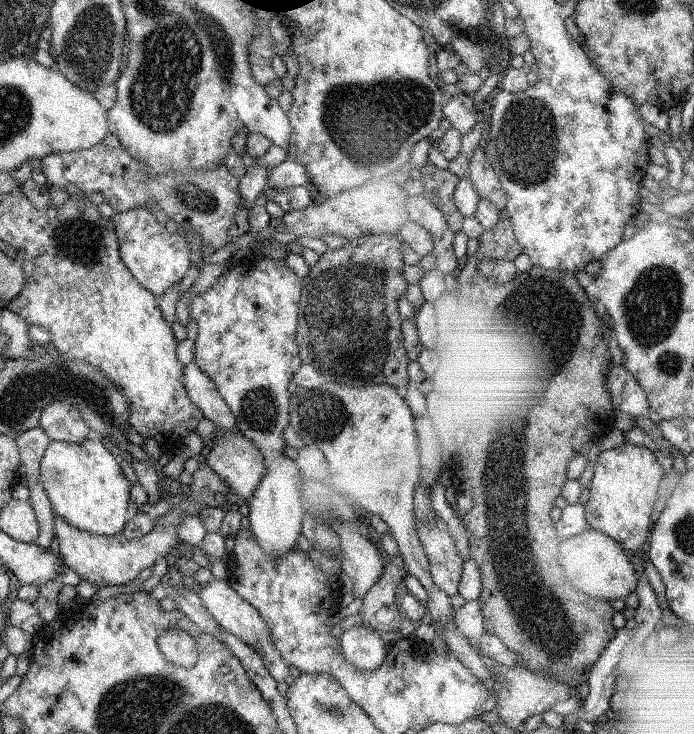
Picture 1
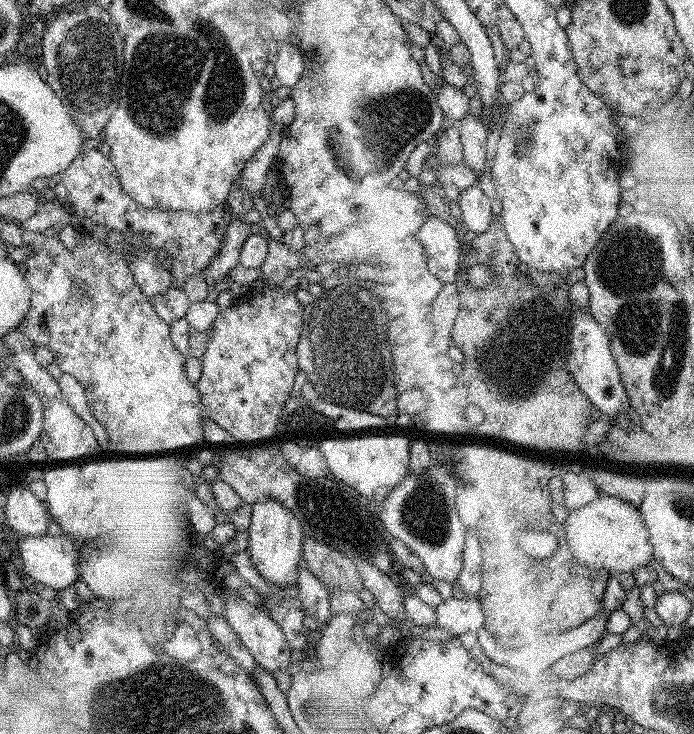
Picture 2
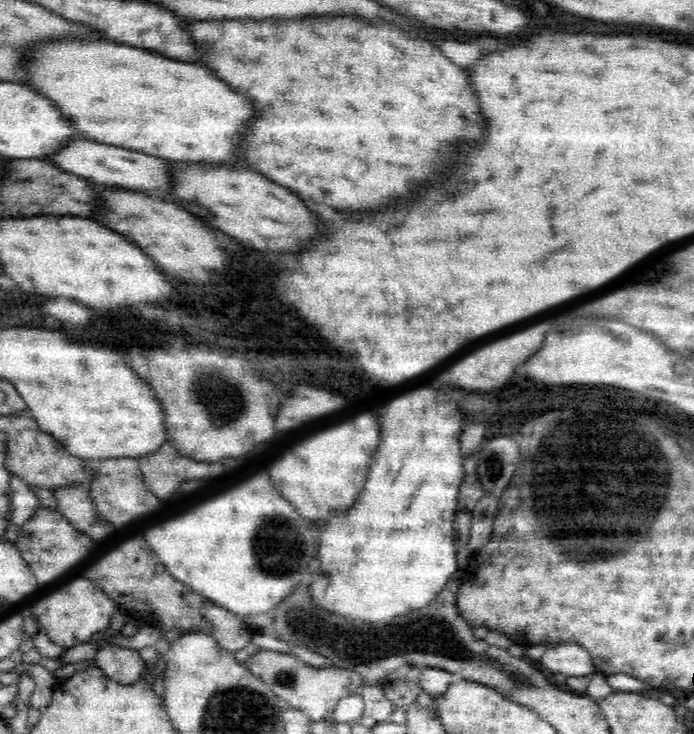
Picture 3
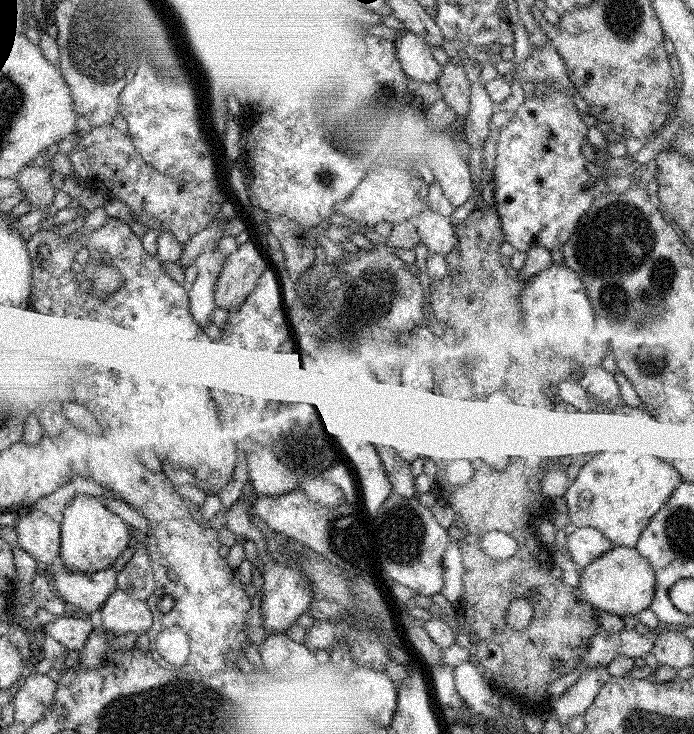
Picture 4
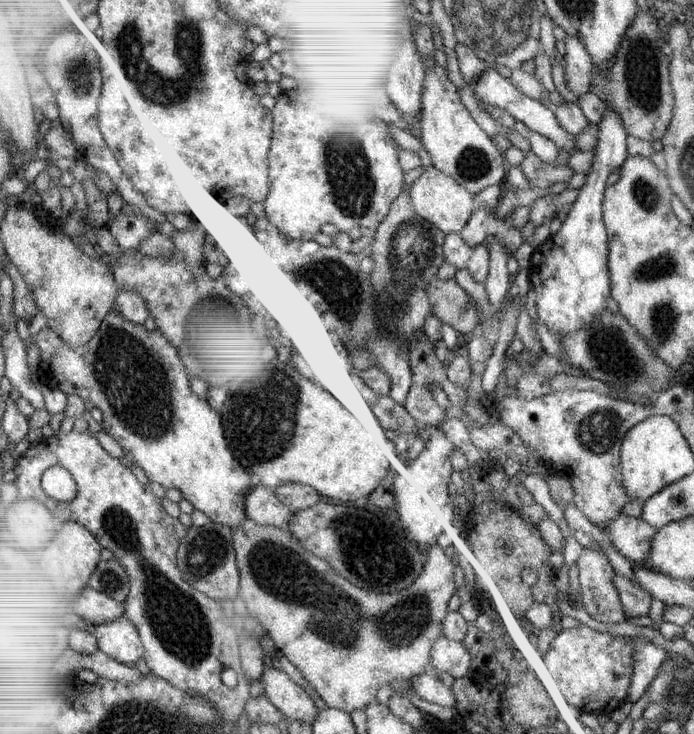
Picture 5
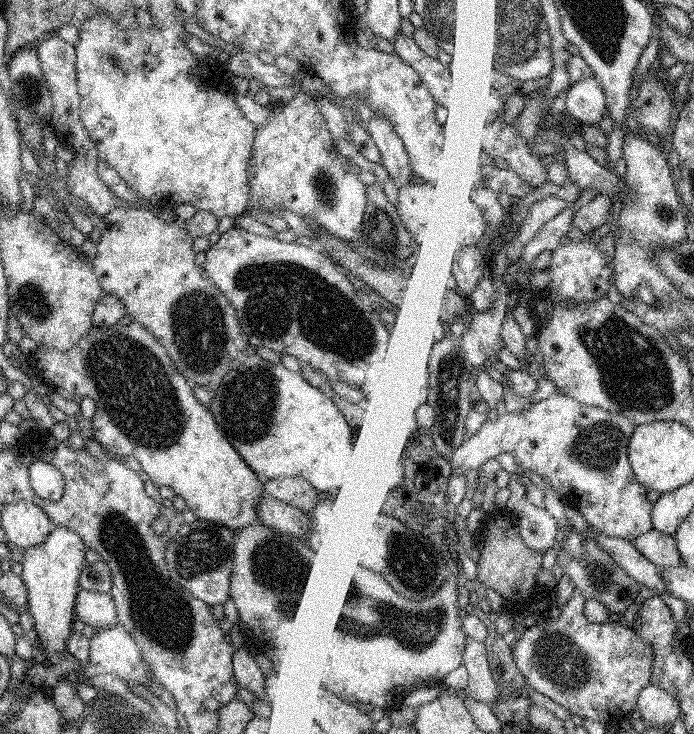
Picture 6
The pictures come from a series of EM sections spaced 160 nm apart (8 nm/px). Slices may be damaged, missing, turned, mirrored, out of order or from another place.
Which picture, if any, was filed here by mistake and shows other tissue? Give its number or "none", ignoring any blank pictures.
3

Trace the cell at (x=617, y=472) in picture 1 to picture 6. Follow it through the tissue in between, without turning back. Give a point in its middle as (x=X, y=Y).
(x=666, y=456)

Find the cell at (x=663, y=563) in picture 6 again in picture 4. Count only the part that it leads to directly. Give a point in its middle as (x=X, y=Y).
(x=586, y=545)

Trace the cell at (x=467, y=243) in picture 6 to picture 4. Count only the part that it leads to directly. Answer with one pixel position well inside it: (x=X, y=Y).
(x=394, y=194)

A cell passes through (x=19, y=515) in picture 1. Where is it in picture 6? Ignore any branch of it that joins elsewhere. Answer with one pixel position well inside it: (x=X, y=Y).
(x=26, y=525)

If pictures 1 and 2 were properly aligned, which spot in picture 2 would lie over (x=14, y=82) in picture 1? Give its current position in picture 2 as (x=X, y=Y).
(x=16, y=93)

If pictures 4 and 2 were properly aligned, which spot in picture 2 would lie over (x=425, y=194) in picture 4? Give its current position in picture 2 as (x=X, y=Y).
(x=438, y=214)

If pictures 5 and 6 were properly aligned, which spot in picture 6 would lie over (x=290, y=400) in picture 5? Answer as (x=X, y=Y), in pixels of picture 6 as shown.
(x=284, y=388)

